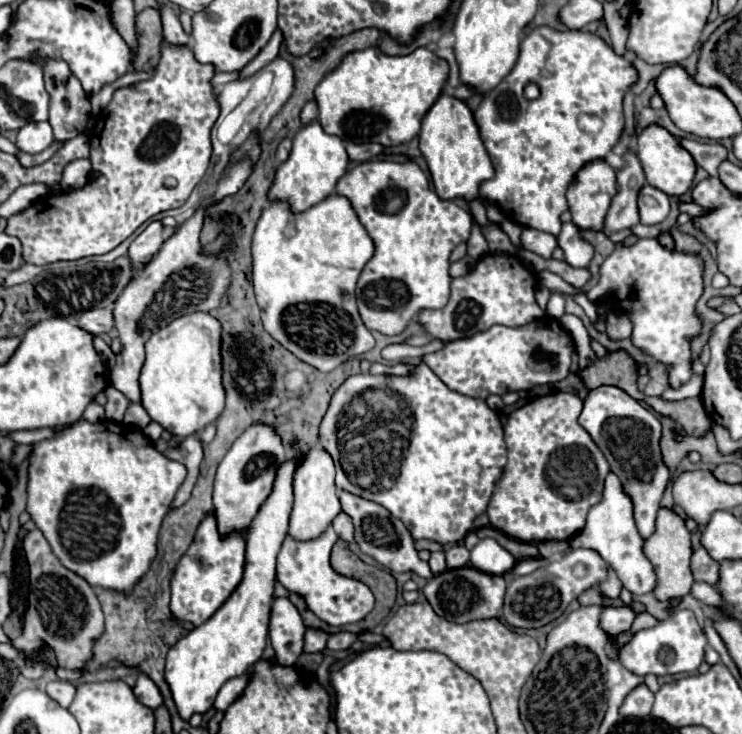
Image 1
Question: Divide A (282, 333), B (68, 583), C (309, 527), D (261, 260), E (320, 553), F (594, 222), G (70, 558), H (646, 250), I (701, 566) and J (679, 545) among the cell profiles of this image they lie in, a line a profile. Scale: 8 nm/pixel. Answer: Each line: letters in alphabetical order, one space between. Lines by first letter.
A D
B
C
E
F
G
H
I
J

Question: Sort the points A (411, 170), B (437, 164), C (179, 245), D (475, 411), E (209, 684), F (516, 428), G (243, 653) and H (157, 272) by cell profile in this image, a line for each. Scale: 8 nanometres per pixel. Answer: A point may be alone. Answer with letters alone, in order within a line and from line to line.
A
B
C H
D
E G
F

